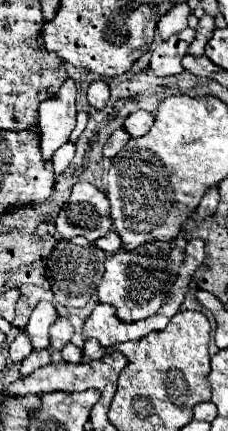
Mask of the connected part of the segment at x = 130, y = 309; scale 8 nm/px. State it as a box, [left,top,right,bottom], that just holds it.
[98,233,186,323]

